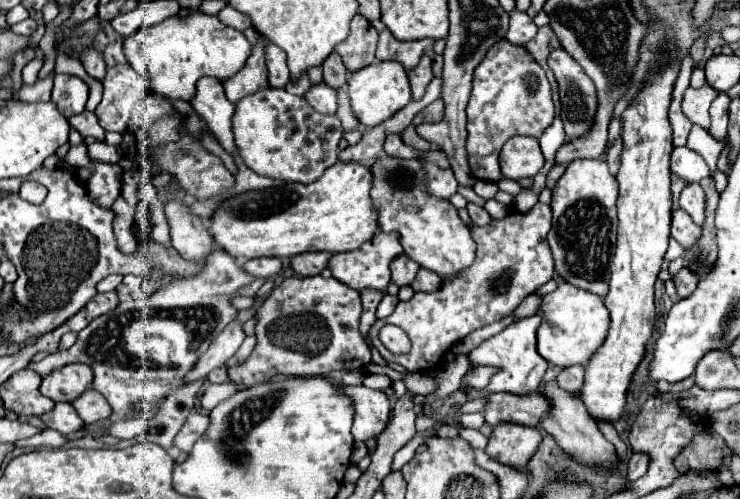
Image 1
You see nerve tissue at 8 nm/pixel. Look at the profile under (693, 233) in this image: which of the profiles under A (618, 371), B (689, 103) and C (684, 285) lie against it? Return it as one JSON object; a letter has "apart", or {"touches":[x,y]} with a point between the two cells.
{"A":{"touches":[670,224]},"B":"apart","C":"apart"}

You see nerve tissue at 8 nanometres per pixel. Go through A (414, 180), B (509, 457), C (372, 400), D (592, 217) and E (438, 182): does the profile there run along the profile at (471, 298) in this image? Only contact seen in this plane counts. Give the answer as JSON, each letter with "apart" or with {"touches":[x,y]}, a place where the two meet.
{"A":{"touches":[474,257]},"B":"apart","C":"apart","D":{"touches":[547,237]},"E":"apart"}

